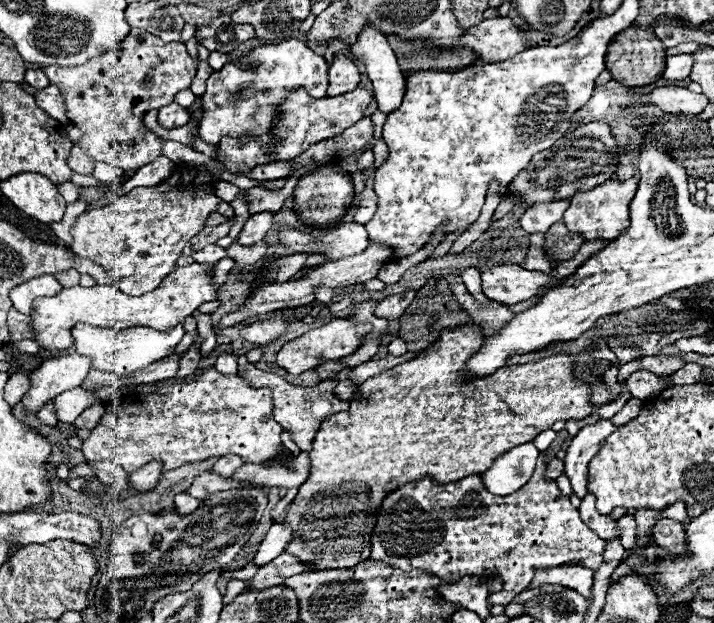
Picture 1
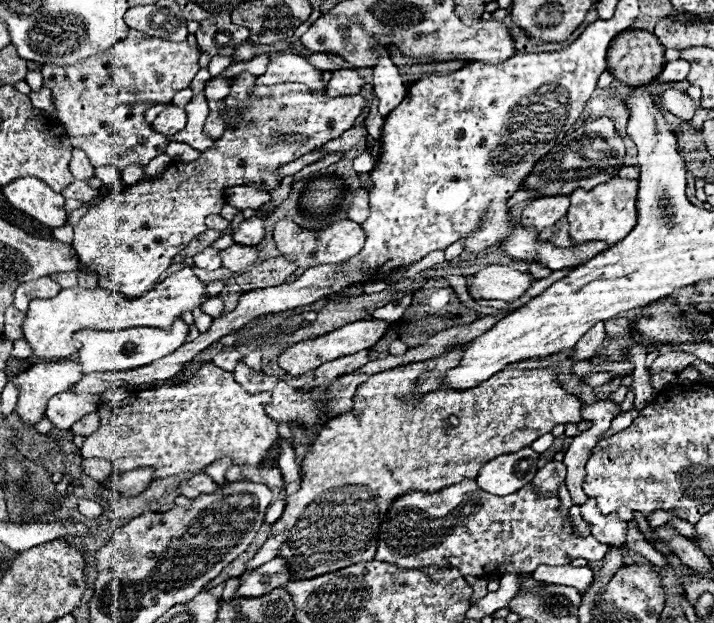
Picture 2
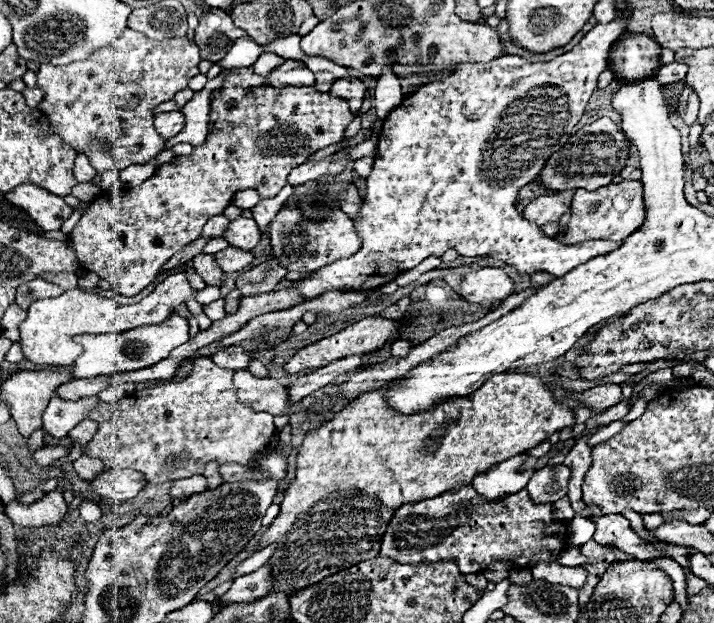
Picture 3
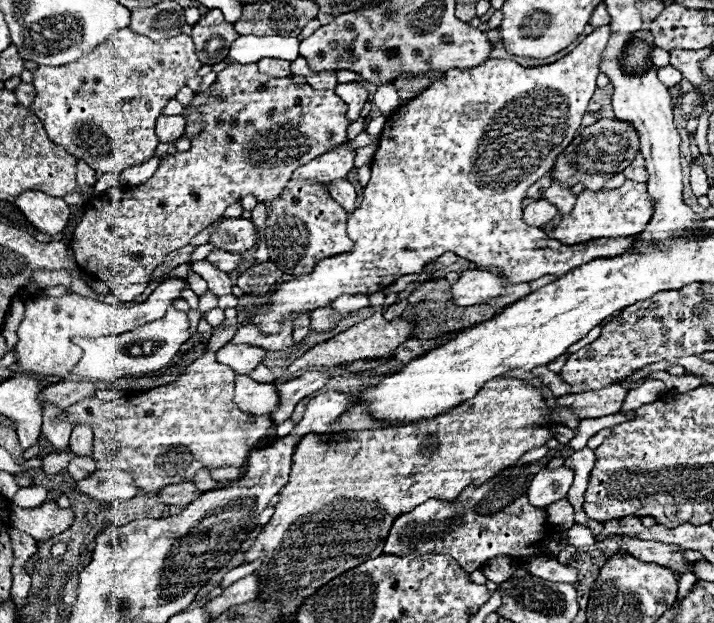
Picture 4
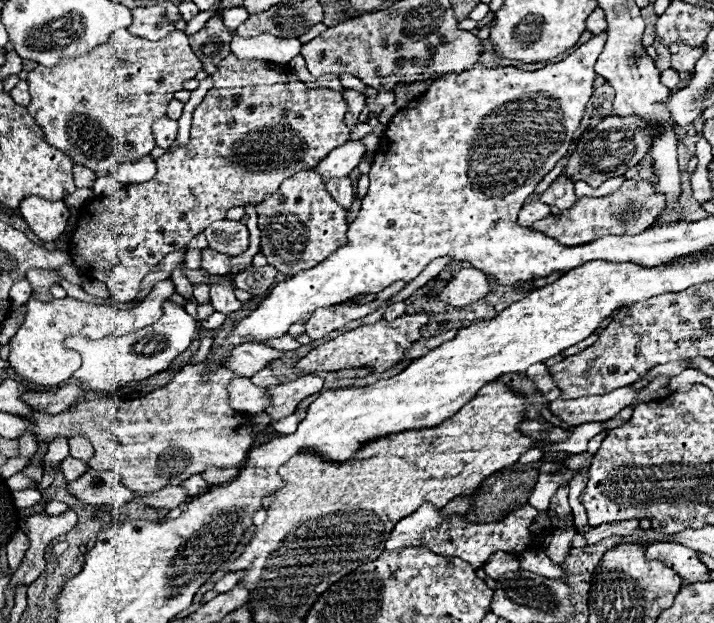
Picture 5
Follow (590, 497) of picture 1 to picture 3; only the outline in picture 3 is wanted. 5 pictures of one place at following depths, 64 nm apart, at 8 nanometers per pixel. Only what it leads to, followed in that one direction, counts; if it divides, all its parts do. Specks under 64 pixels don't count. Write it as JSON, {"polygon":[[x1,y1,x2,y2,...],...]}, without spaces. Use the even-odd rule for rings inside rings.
{"polygon":[[588,506,588,510,592,512,592,520,596,522,594,540,598,544,616,546,618,550,622,550,626,554,632,554,632,558,642,560,642,562,652,560,652,558,664,558,664,556,668,556,664,550,656,548,648,540,644,540,636,532,632,532,630,522,624,516,620,516,620,514,598,516,596,506]]}

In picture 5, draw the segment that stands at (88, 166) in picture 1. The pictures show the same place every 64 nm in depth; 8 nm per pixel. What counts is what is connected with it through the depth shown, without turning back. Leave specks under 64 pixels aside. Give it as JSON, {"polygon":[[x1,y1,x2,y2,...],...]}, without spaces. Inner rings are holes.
{"polygon":[[80,164,74,166,74,182,78,188,92,188,94,180,96,180,94,170,88,170,86,166,80,166]]}

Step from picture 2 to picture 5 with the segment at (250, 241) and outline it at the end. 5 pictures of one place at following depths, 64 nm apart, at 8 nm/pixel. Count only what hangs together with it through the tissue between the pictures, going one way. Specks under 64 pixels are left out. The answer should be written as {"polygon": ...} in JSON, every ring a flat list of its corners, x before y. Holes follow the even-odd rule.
{"polygon":[[218,220,204,230,204,236,208,238,210,248,220,254,236,256,248,248,248,230,242,222]]}

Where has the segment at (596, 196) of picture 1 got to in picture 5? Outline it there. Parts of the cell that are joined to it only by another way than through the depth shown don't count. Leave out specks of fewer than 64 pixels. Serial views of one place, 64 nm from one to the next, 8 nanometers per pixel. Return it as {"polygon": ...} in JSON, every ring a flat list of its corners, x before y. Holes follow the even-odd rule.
{"polygon":[[626,180,618,190,614,190,608,196,600,198,578,198,576,204,568,210,562,210,560,214,546,216,544,220,538,220,530,228,536,232,542,232,554,240,558,240,562,246,578,246,588,244,592,240,598,240,600,236,614,234,614,236,636,236,640,232,646,232,656,224,660,218,660,212,664,212,666,198,664,194,654,190,654,184,648,180]]}

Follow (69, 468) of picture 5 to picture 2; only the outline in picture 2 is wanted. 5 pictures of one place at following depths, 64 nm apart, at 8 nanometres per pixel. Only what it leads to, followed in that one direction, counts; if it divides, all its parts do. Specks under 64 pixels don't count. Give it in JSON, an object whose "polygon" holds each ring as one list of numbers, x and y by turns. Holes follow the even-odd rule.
{"polygon":[[82,458,80,468,82,468,82,472,86,476,90,476,96,482,104,482,108,478,108,474,116,472,116,468,112,466,112,462,100,460,100,458]]}

